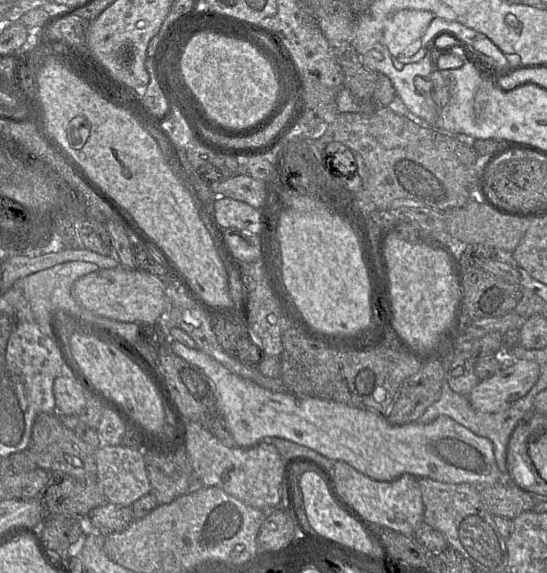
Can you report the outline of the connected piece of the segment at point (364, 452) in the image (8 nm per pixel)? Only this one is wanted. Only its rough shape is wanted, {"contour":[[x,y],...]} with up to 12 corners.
{"contour":[[168,339],[218,392],[236,446],[282,438],[378,481],[501,482],[448,416],[272,392]]}

